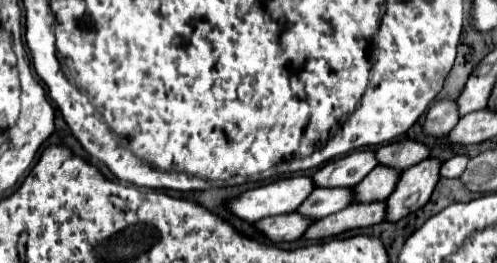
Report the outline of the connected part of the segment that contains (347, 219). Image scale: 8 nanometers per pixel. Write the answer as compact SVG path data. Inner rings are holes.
M385 201L381 203L351 203L349 207L319 219L317 223L311 223L307 231L303 233L303 239L327 239L327 237L337 237L345 231L351 229L361 229L361 227L371 227L375 223L381 223L385 215Z

